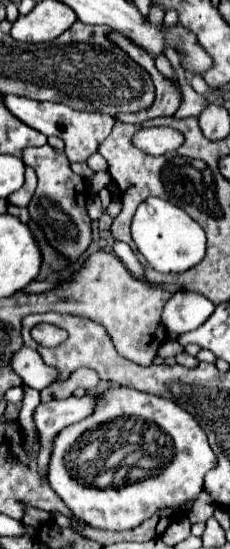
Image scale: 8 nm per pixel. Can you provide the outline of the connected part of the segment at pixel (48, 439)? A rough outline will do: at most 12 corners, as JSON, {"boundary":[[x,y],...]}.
{"boundary":[[97,397],[39,403],[39,472],[48,471],[53,437],[93,415]]}

